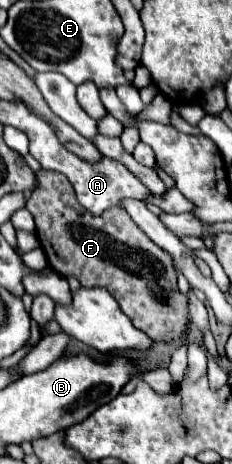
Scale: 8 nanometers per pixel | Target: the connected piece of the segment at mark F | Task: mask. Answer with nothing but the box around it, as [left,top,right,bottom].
[27,169,191,341]

